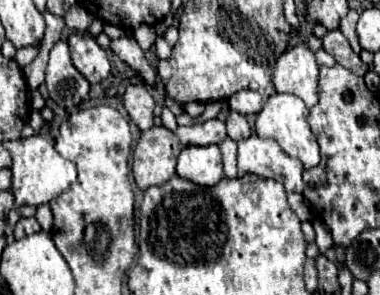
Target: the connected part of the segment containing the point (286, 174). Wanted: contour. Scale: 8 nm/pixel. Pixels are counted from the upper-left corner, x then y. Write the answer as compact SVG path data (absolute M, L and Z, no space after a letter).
M252 134L238 142L238 176L248 172L262 178L274 178L282 182L288 192L304 190L304 166L294 156L288 156L272 138L266 140Z

